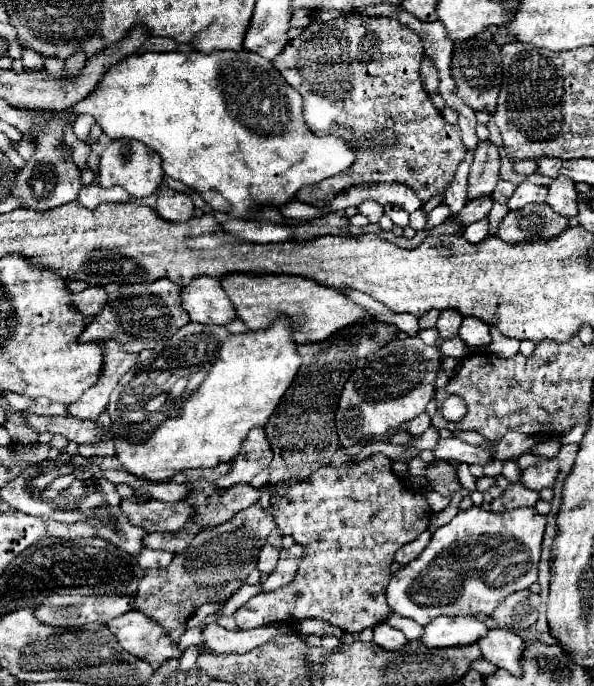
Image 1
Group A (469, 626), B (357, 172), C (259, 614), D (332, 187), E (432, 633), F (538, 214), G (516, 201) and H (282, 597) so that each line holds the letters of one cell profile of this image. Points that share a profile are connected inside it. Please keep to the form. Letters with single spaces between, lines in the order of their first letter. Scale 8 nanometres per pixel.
A E
B D
C H
F
G

